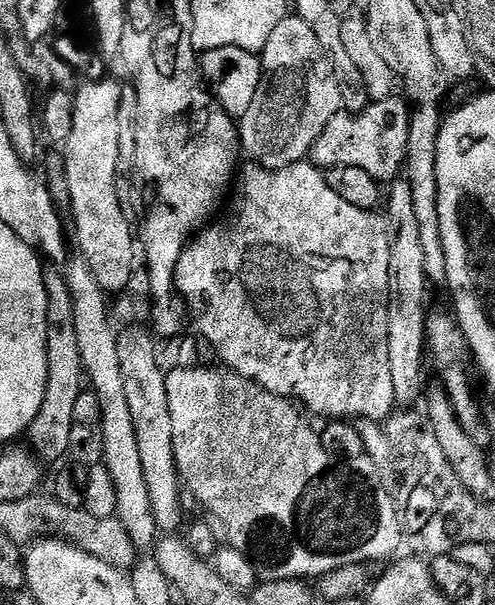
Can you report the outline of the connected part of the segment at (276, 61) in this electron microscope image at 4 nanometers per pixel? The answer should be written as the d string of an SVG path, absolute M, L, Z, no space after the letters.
M287 16L276 24L276 32L268 36L268 44L260 51L262 79L260 88L252 100L248 112L240 120L240 146L251 163L263 166L265 170L283 170L292 164L303 161L309 155L316 136L328 128L328 120L343 109L340 88L337 87L330 59L316 40L316 32L304 24L297 16Z

